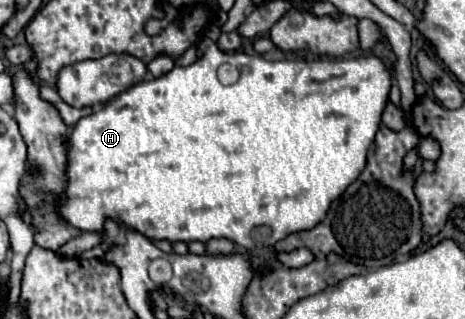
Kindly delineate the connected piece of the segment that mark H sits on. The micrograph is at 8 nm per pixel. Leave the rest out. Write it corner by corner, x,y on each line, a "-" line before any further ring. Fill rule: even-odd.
203,37
198,45
203,47
202,58
190,66
176,66
172,72
148,80
138,82
118,94
116,98
108,100
100,110
90,116
84,116
76,122
72,132
66,138
66,190
56,206
56,214
68,222
70,226
78,228
80,232
104,232
106,220
114,220
124,228
140,232
148,240
168,240
168,242
208,242
212,238
228,238
248,250
262,250
274,246
278,240
286,238
288,234
302,232
314,228
324,216
334,198
338,198
346,186
350,186
360,172
364,170
367,162
368,151
374,143
374,136
382,122
382,106
390,100
390,88
394,84
394,68
386,64
378,56
358,56
348,60
298,60
298,58
284,58
284,60
266,60
258,54
244,54
234,52
226,54
220,52
216,43
208,37
-
228,64
230,71
240,71
238,82
230,85
222,84
218,79
218,69
221,65
-
362,86
362,106
358,106
358,88

